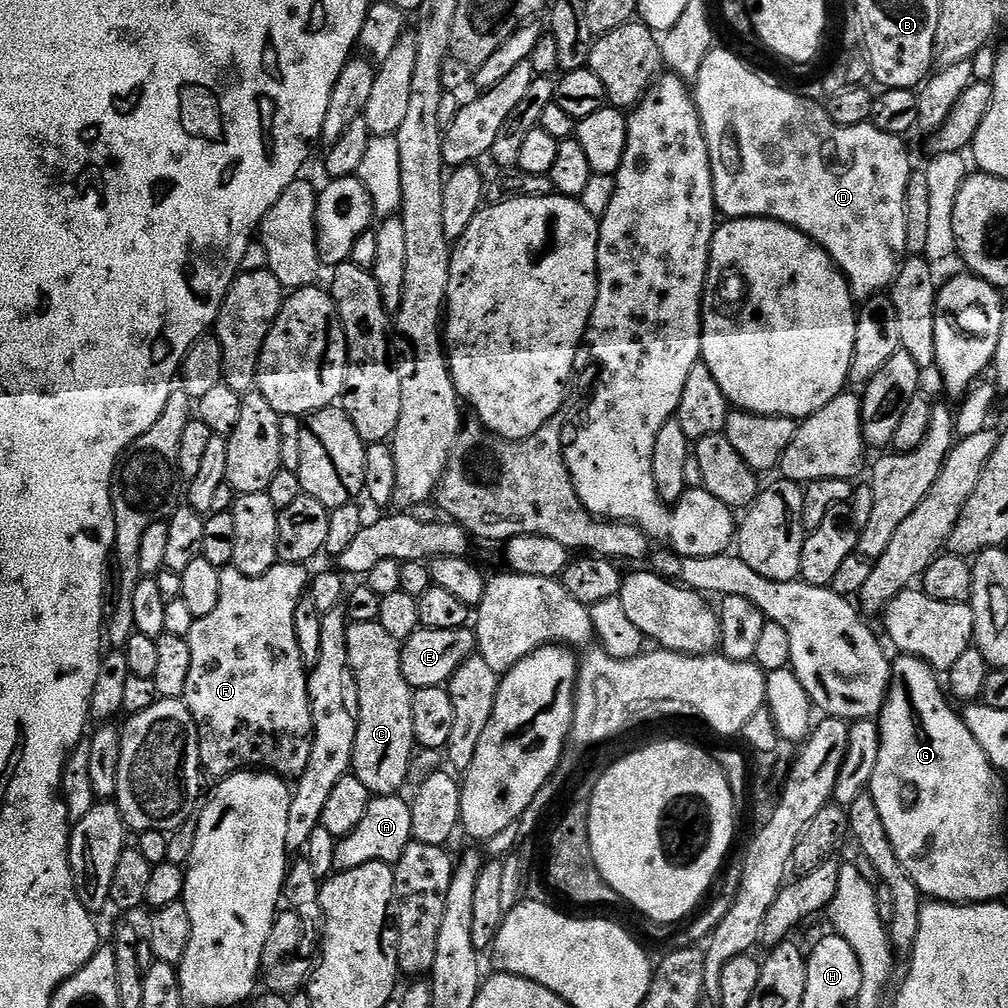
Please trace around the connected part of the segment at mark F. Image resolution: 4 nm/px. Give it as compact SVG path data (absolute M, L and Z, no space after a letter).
M277 562L261 576L247 576L231 566L221 568L218 578L218 606L214 606L210 614L195 617L192 621L186 637L190 646L190 674L186 677L186 690L182 699L184 705L192 711L192 720L196 724L196 738L200 741L200 767L207 775L209 772L210 775L216 776L215 778L223 778L245 770L263 770L281 778L298 778L306 770L306 762L310 762L313 731L312 711L308 705L308 672L295 634L295 611L306 596L306 589L310 583L308 570L302 564L283 562Z

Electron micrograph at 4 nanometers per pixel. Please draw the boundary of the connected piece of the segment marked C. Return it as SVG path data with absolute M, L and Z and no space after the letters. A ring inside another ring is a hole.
M379 622L349 623L346 630L346 650L348 651L348 671L356 681L356 701L358 702L358 734L354 738L354 754L351 771L366 786L373 796L394 796L401 791L400 787L408 784L408 767L414 749L417 747L414 734L414 718L410 714L412 693L414 689L402 678L400 661L401 645Z

